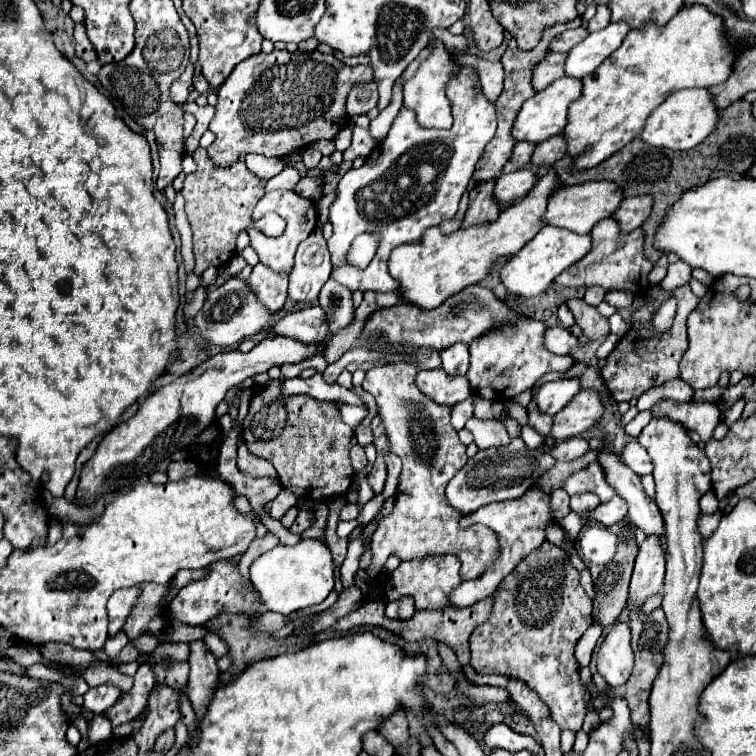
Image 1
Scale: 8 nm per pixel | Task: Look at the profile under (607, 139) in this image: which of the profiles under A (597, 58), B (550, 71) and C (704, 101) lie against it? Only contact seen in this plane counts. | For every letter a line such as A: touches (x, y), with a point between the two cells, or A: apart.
A: touches (609, 56)
B: apart
C: touches (664, 100)

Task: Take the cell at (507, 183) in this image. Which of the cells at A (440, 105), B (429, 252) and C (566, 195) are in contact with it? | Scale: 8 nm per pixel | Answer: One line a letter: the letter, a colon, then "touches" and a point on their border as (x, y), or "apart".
A: apart
B: touches (526, 193)
C: apart

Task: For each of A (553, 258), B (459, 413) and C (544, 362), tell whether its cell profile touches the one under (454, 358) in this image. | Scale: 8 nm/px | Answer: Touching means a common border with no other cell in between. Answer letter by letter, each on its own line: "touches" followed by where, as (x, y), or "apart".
A: apart
B: apart
C: touches (469, 360)

